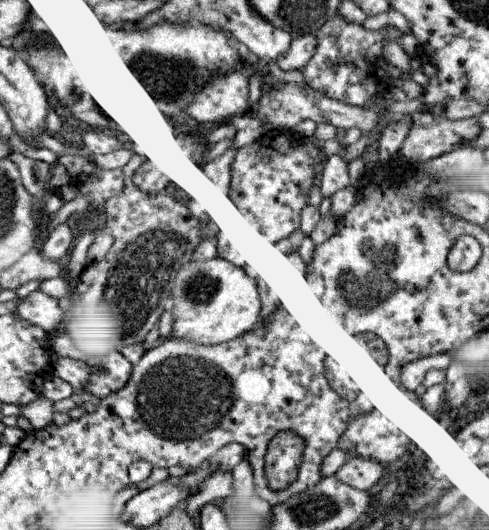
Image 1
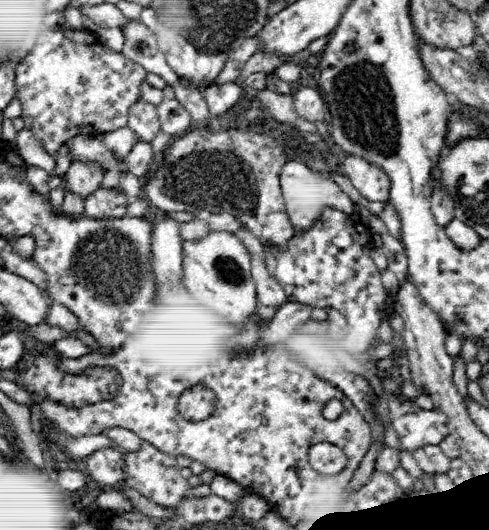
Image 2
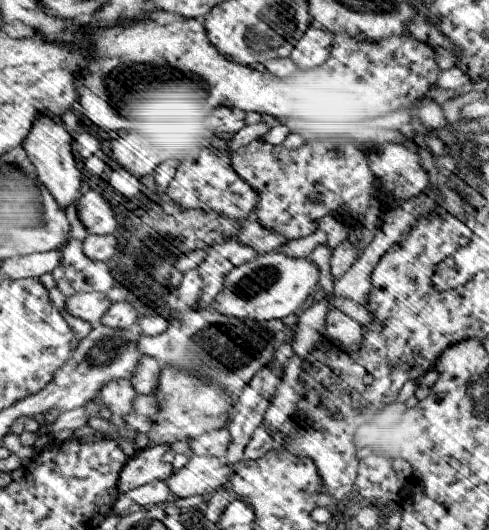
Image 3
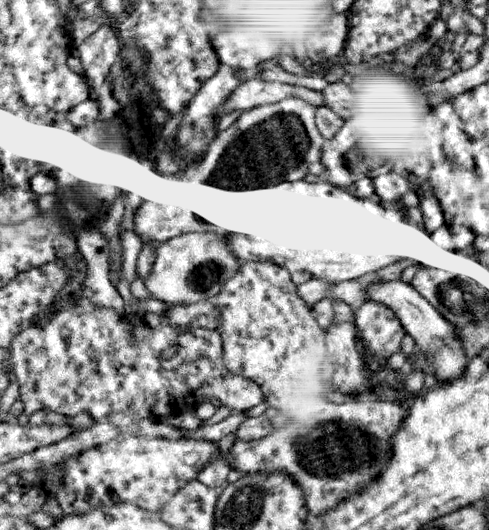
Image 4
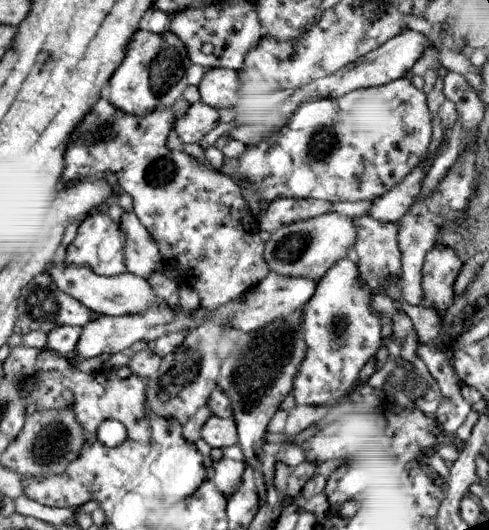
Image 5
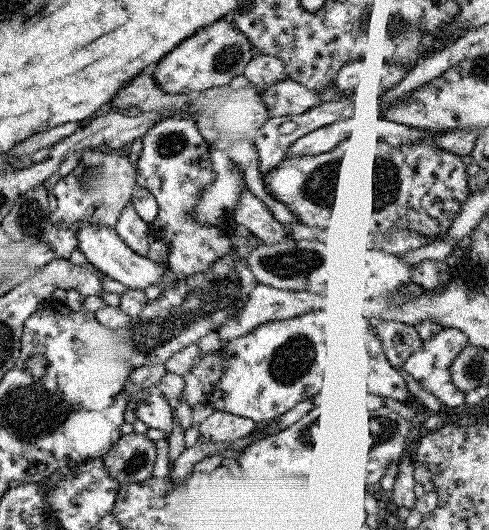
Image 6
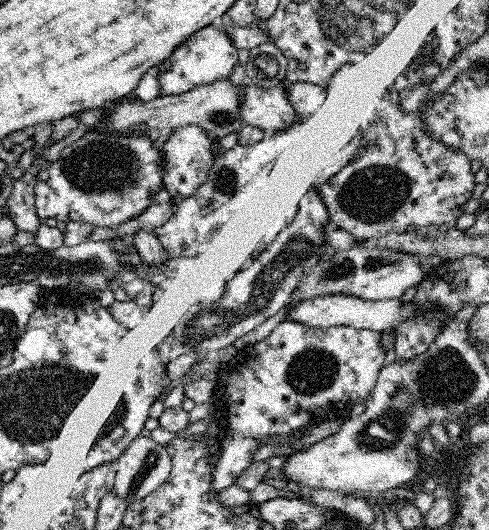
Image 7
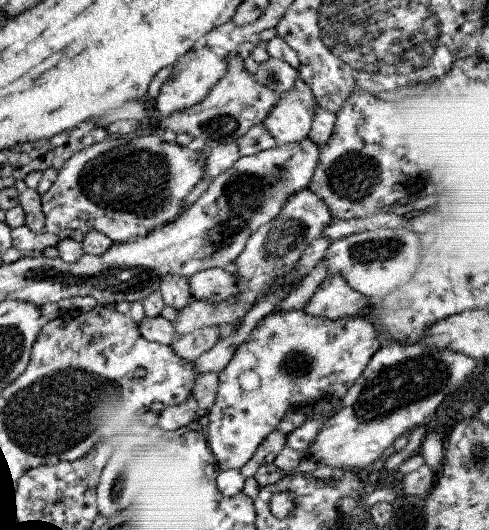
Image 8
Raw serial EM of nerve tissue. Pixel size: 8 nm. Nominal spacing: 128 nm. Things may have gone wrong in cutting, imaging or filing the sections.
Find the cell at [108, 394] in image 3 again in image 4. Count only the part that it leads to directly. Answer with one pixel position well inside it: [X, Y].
[340, 98]

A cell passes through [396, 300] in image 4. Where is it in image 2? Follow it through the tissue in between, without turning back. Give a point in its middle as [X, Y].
[289, 32]

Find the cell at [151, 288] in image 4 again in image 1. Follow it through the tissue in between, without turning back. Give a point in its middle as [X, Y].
[214, 303]

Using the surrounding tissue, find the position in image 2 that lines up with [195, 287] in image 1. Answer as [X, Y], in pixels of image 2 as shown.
[216, 234]

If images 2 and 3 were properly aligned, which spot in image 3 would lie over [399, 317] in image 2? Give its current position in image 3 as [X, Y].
[353, 143]

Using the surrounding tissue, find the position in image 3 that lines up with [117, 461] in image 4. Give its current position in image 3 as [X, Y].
[382, 101]

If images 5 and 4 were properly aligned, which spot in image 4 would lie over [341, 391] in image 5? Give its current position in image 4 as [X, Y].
[199, 96]

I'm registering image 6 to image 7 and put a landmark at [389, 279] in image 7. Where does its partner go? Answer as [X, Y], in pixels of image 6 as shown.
[398, 273]

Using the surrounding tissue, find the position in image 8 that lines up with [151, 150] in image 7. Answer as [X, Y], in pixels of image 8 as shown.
[164, 161]

